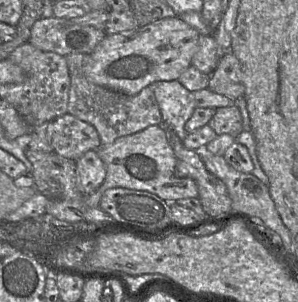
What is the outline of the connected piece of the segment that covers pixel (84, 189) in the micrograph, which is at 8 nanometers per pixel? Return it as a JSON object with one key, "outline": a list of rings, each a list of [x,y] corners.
{"outline":[[[89,150],[76,161],[78,189],[87,196],[103,184],[106,178],[106,166],[95,150]]]}

